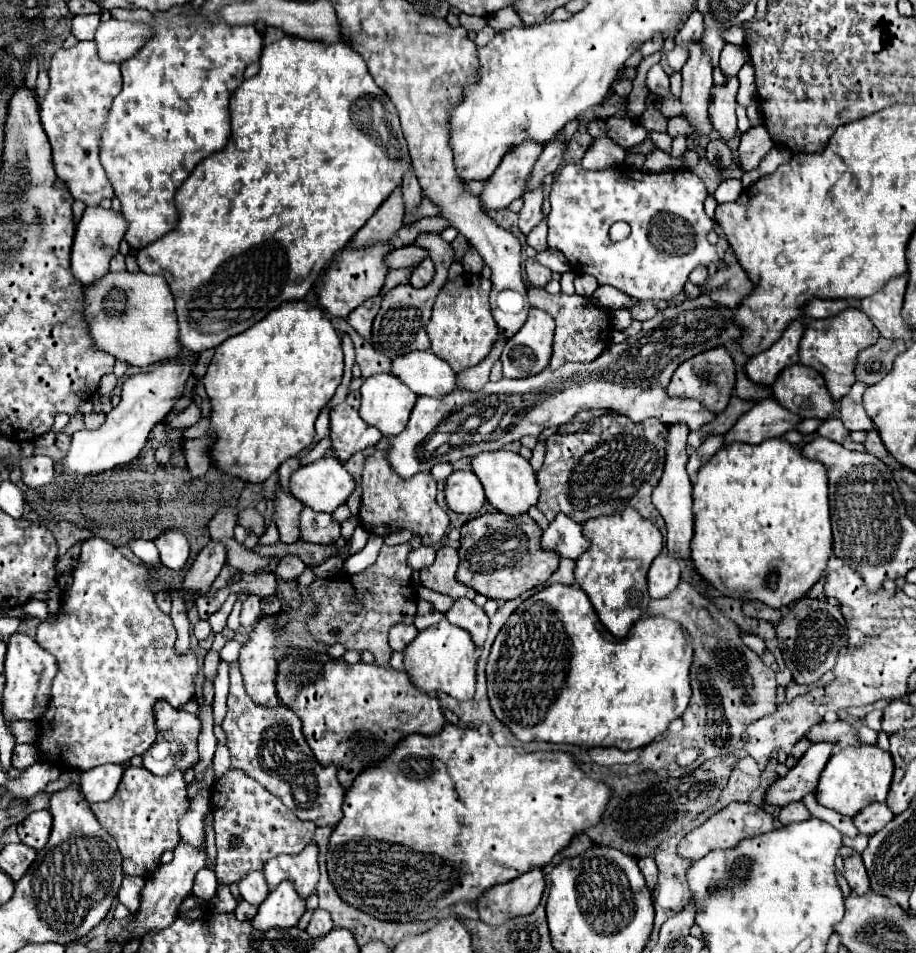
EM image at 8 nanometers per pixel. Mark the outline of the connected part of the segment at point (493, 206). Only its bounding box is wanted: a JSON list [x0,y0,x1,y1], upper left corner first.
[479,140,543,212]

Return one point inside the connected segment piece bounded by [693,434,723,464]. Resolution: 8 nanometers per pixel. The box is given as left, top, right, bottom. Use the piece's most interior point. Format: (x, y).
(715, 441)

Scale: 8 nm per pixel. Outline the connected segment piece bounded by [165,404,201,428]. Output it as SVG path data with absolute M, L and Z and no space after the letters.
M191 404L191 406L189 406L187 410L183 410L181 414L177 414L177 416L169 414L165 420L167 420L171 426L189 428L189 426L193 426L193 424L197 424L197 422L201 420L201 410L199 410L195 404Z

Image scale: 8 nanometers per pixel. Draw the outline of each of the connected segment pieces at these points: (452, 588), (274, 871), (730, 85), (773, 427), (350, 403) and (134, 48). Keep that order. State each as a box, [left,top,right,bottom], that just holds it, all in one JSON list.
[[421,548,477,598],[263,842,319,898],[709,76,739,140],[725,398,803,444],[329,392,383,460],[95,18,155,62]]

